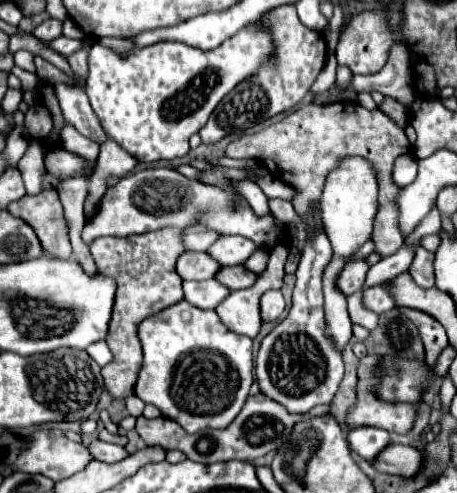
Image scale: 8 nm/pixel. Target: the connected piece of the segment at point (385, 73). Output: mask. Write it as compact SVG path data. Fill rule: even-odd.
M397 38L395 44L389 48L389 60L381 72L375 76L353 76L353 90L355 92L381 92L383 96L395 98L411 112L421 108L421 98L413 86L413 70L411 70L411 56L409 48L403 38Z

